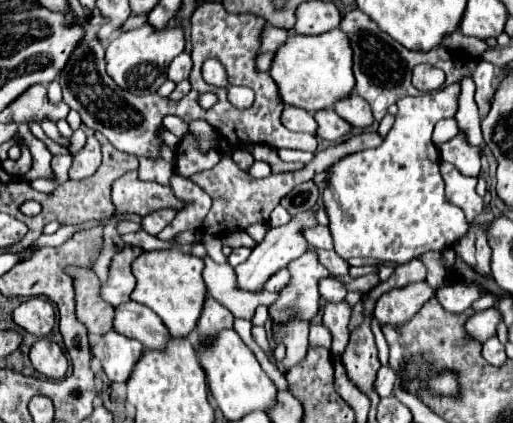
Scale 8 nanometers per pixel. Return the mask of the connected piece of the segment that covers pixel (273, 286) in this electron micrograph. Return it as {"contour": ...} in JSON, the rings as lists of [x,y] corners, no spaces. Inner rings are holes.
{"contour":[[[281,268],[279,272],[275,272],[275,274],[265,282],[265,290],[269,290],[269,292],[279,292],[287,282],[289,282],[289,270],[287,270],[287,268]]]}

